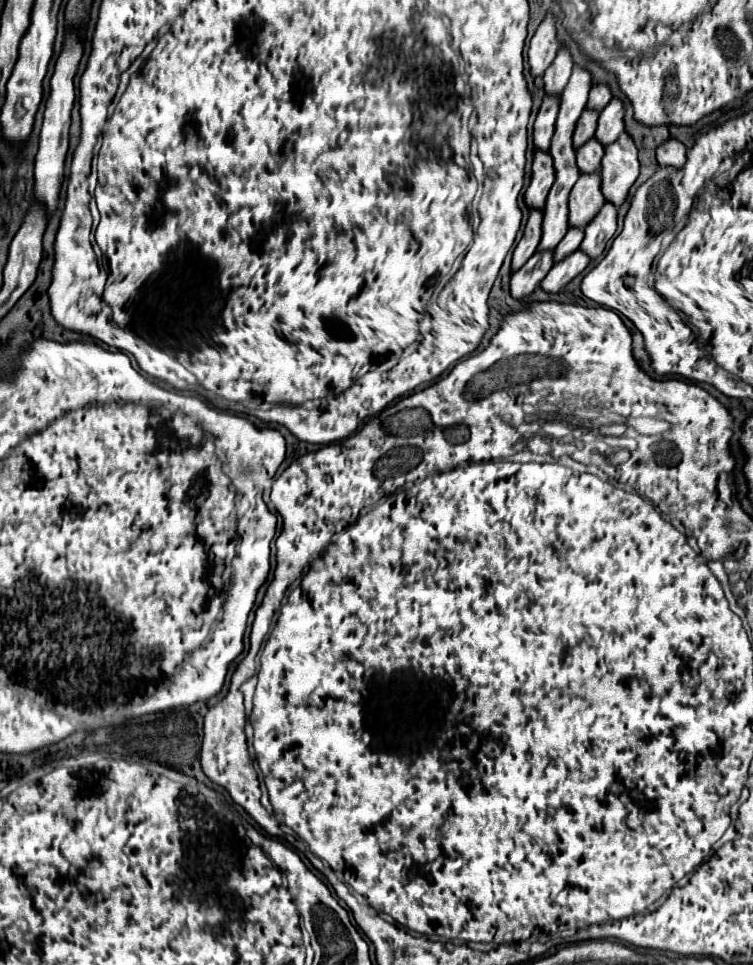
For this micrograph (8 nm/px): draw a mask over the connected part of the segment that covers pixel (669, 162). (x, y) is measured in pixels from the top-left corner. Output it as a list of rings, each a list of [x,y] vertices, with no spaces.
[[[670,138],[662,146],[658,146],[656,158],[658,158],[660,166],[672,166],[672,168],[680,170],[684,166],[684,162],[686,162],[686,146],[682,142]]]

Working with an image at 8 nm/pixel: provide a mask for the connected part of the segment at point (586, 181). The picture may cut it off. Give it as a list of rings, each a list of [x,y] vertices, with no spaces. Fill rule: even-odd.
[[[582,174],[570,196],[570,226],[584,228],[588,226],[604,206],[604,196],[600,192],[598,174]]]

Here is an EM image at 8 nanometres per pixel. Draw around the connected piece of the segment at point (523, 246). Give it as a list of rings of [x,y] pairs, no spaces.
[[[530,210],[530,218],[528,218],[528,224],[526,224],[524,236],[514,250],[512,272],[520,270],[530,260],[530,256],[536,252],[536,248],[540,244],[540,236],[542,236],[542,212]]]

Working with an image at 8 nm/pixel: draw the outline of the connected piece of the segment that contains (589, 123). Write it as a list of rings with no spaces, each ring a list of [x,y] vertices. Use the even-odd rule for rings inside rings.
[[[582,112],[578,124],[576,124],[576,130],[574,130],[574,148],[578,150],[580,146],[584,146],[592,136],[594,136],[594,130],[596,130],[596,120],[598,120],[598,112]]]

